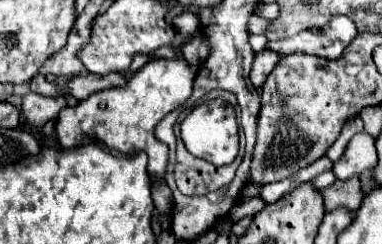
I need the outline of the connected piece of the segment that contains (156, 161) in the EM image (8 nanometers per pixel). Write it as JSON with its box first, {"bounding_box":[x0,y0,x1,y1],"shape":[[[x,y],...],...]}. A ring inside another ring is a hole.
{"bounding_box":[55,59,195,179],"shape":[[[159,59],[143,65],[135,77],[129,79],[125,87],[113,91],[101,91],[91,95],[85,101],[79,101],[75,107],[65,107],[55,125],[57,145],[63,149],[79,147],[83,137],[99,139],[109,149],[119,153],[139,153],[145,151],[149,155],[149,175],[151,179],[163,179],[167,169],[169,149],[165,143],[155,139],[157,123],[179,105],[187,101],[191,95],[195,71],[183,59]]]}

